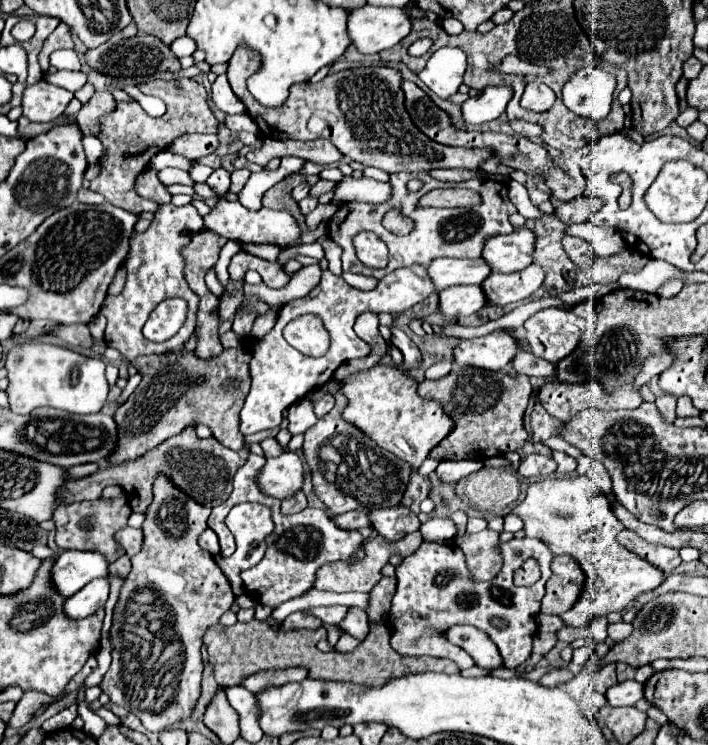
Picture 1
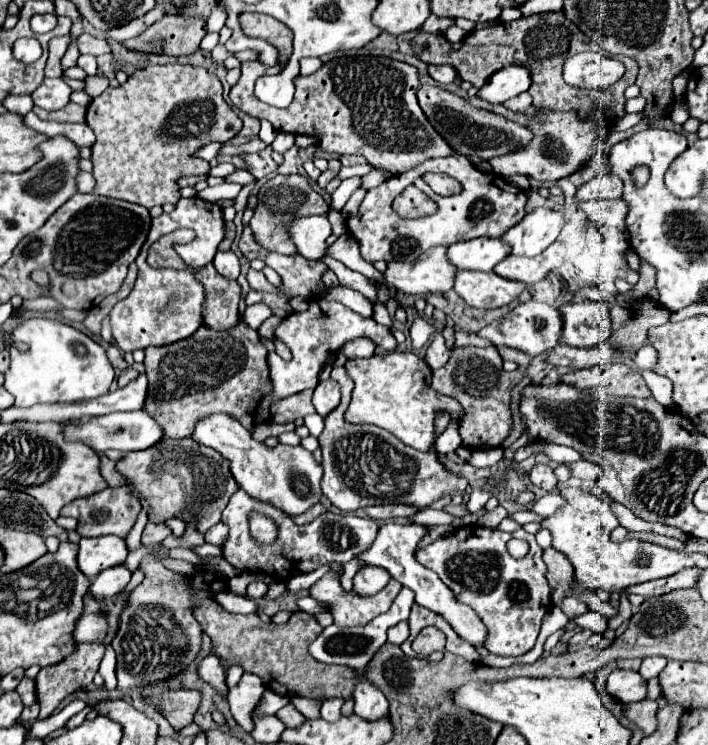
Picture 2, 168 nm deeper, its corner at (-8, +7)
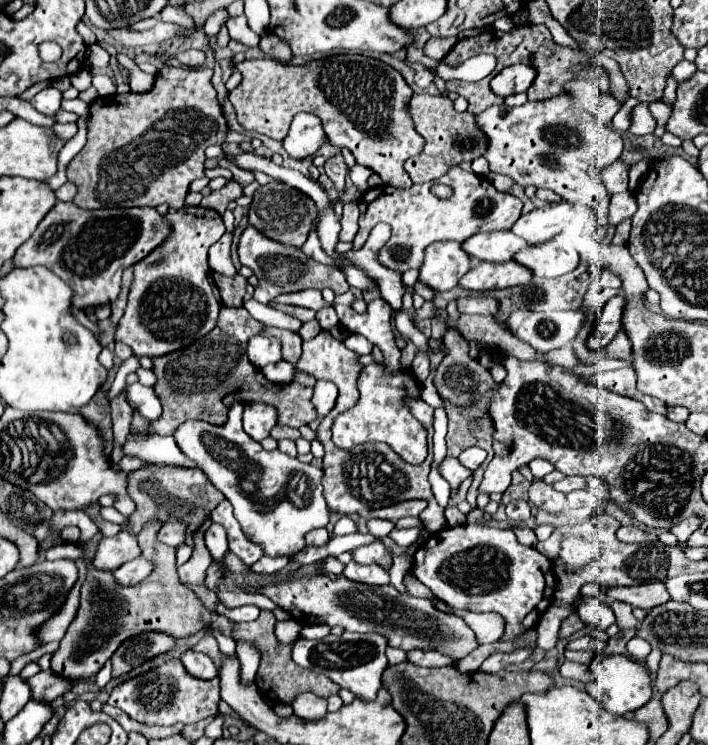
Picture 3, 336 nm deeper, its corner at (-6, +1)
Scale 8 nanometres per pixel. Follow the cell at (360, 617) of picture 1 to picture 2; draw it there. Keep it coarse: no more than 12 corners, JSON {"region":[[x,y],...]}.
{"region":[[362,565],[354,575],[358,595],[382,591],[386,569]]}

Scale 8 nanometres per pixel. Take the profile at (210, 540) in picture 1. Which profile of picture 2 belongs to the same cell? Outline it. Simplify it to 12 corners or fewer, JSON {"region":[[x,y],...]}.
{"region":[[216,523],[206,531],[206,543],[224,545],[228,527]]}

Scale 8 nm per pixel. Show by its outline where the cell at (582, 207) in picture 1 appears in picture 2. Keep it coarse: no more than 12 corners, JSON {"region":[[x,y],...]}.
{"region":[[596,175],[584,183],[580,201],[616,199],[622,181],[614,175]]}

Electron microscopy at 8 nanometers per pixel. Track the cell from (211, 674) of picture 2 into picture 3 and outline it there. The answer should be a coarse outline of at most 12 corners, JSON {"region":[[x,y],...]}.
{"region":[[186,651],[182,663],[196,679],[214,679],[216,665],[204,653]]}

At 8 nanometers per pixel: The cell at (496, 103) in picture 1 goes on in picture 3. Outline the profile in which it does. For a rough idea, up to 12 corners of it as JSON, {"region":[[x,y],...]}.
{"region":[[512,65],[490,81],[496,95],[528,91],[536,73],[528,65]]}

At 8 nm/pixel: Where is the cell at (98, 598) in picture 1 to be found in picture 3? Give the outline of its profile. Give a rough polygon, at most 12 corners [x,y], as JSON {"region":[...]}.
{"region":[[144,557],[132,559],[112,575],[120,585],[136,585],[152,571]]}

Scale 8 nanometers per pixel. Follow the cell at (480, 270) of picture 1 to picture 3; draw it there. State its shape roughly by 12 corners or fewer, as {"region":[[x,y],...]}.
{"region":[[512,231],[478,233],[462,243],[470,259],[510,261],[524,247]]}

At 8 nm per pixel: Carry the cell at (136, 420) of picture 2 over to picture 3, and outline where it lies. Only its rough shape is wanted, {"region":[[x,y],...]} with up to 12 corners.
{"region":[[130,431],[122,451],[146,463],[196,467],[174,437]]}

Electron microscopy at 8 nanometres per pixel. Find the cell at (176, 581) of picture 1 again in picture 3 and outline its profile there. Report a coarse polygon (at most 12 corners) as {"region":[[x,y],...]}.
{"region":[[144,631],[112,655],[112,677],[176,647],[176,637]]}

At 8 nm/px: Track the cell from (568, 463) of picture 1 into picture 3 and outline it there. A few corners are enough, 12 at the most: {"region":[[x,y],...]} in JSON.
{"region":[[566,477],[552,485],[556,491],[570,493],[586,489],[582,477]]}

